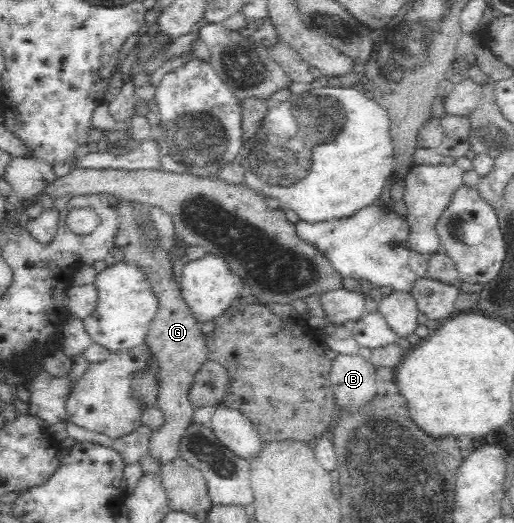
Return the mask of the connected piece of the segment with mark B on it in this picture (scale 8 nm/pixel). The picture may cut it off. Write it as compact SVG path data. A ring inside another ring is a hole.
M338 354L331 361L329 379L337 405L360 407L377 395L375 368L360 354Z

